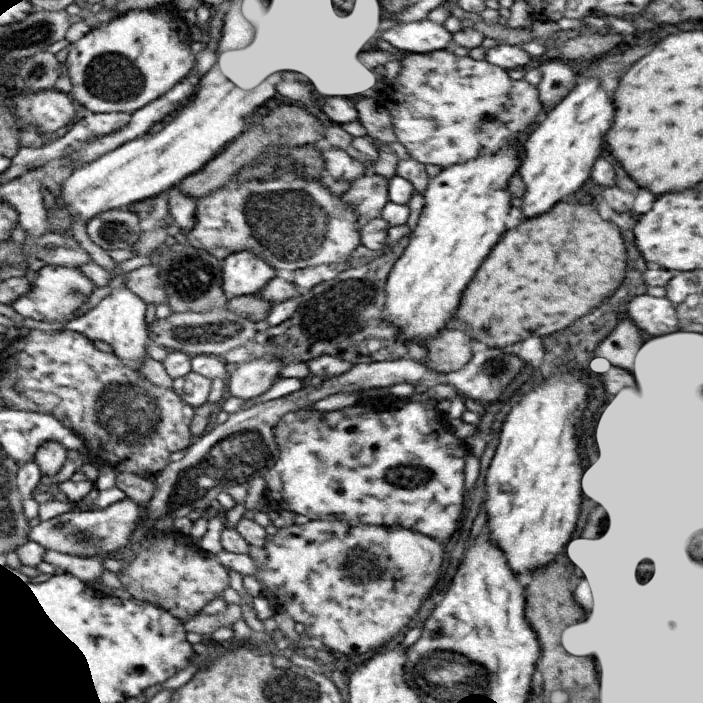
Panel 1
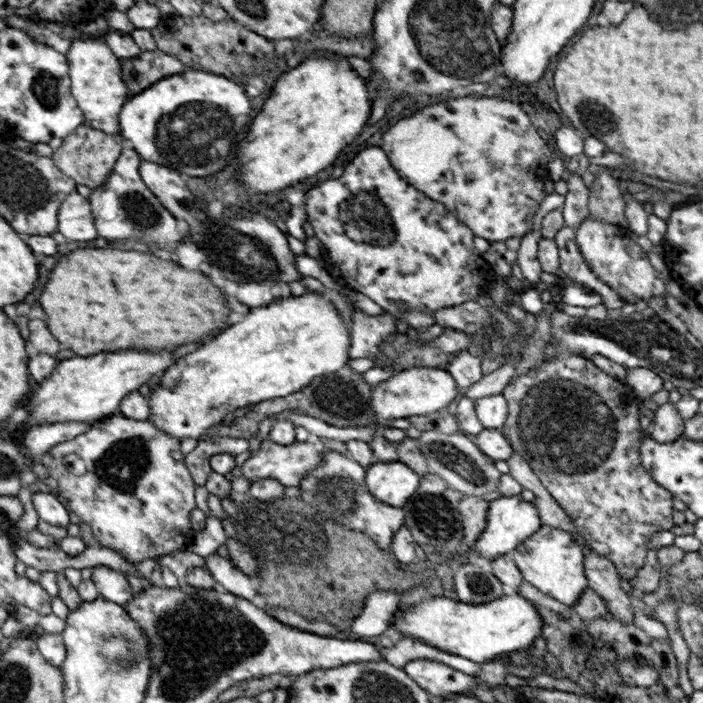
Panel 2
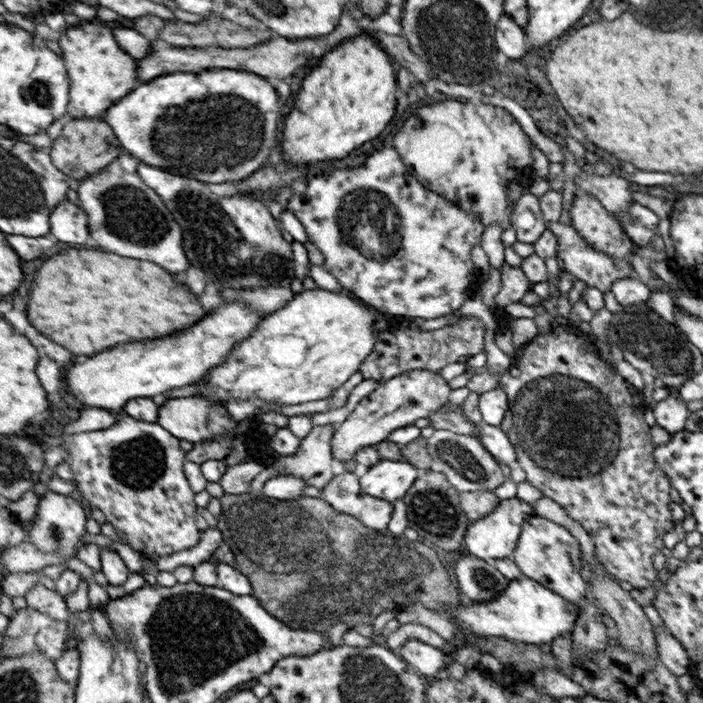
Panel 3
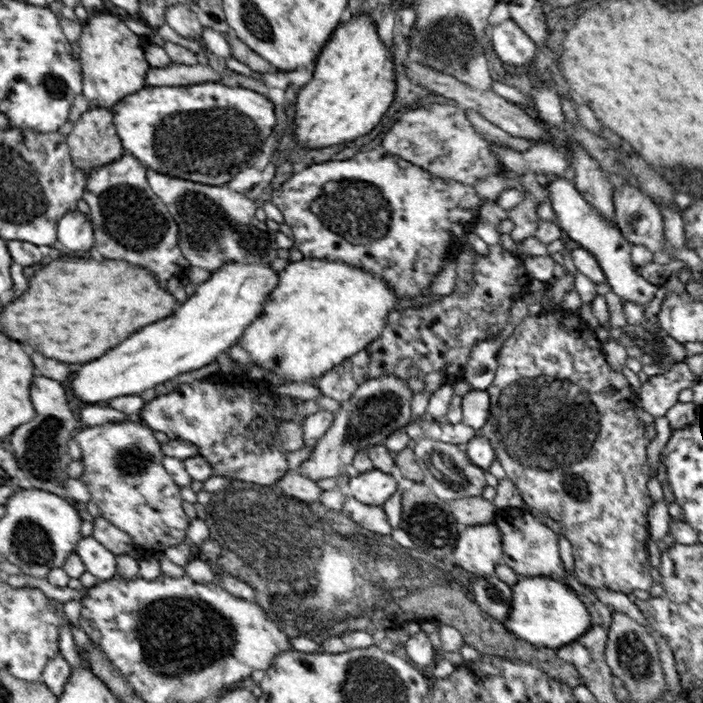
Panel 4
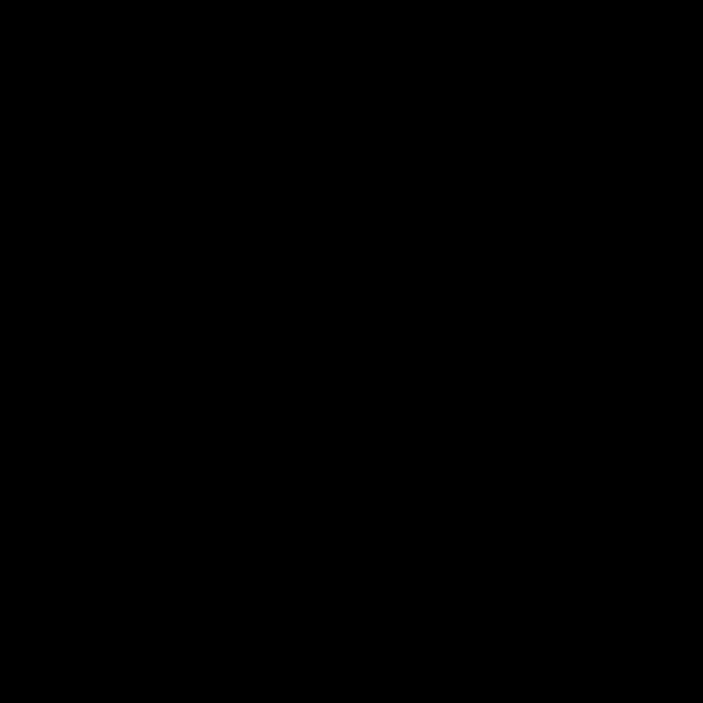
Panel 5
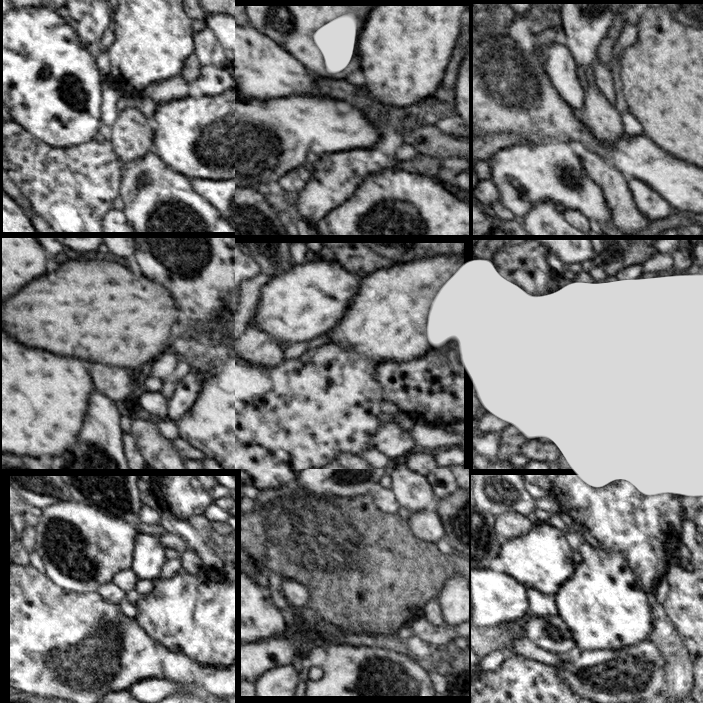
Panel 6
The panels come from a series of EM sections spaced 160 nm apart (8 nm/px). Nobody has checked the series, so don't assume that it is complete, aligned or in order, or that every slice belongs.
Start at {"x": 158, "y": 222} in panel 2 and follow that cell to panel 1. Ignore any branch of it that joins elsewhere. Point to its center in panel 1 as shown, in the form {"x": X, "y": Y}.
{"x": 622, "y": 349}

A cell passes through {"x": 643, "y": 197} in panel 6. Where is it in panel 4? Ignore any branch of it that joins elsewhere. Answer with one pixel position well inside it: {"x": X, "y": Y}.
{"x": 640, "y": 220}

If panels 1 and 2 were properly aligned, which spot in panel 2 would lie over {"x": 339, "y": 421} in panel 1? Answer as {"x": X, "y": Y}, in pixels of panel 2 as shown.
{"x": 396, "y": 304}

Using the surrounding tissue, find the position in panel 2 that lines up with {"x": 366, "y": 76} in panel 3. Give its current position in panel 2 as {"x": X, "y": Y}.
{"x": 350, "y": 77}

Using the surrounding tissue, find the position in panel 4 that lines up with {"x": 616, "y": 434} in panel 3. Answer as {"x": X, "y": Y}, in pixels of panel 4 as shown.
{"x": 599, "y": 426}

